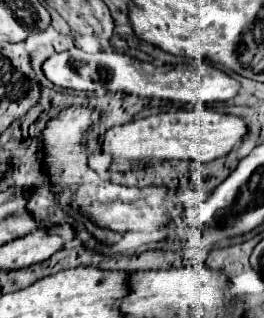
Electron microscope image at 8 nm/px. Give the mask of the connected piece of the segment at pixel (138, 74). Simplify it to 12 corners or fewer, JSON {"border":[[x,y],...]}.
{"border":[[54,53],[58,87],[176,103],[228,101],[240,85],[204,63],[156,67],[130,55]]}

